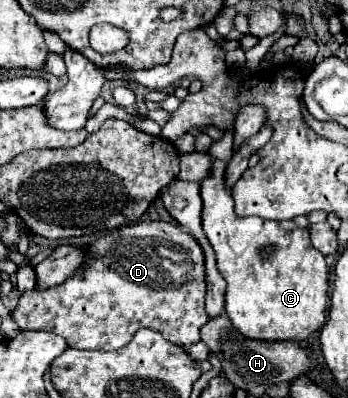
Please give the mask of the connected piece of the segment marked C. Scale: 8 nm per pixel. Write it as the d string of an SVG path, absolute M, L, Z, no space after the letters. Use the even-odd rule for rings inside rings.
M214 159L214 173L210 173L206 177L206 181L200 183L200 193L202 193L202 201L204 201L204 209L202 209L202 229L214 249L214 255L216 255L216 265L218 265L218 271L222 273L224 281L228 283L226 287L226 315L232 323L234 329L238 329L244 337L248 339L256 339L256 341L304 341L308 339L312 333L316 333L324 323L326 323L326 301L328 301L328 267L326 267L326 261L324 261L324 255L320 251L316 251L312 245L310 245L310 237L308 237L308 229L300 229L294 225L294 221L270 221L270 219L262 219L262 217L238 217L234 213L234 201L232 201L232 195L230 195L230 189L224 187L222 183L222 175L224 175L224 169L226 169L226 163ZM266 245L272 245L274 247L274 253L270 257L260 257L258 251L260 247L266 247Z

